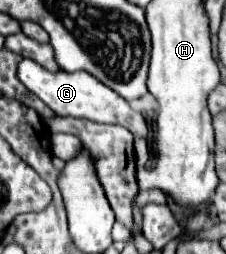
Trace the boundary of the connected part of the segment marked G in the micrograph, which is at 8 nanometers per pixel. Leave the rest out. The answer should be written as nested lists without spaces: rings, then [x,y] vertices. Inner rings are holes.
[[[22,59],[18,65],[18,79],[24,83],[26,89],[30,89],[38,99],[42,99],[56,115],[66,115],[66,117],[84,117],[92,119],[96,123],[118,123],[124,125],[128,131],[138,133],[142,137],[148,137],[148,125],[144,117],[134,111],[124,97],[120,97],[116,91],[100,83],[96,77],[92,77],[86,71],[76,71],[76,73],[50,73],[44,67],[40,67],[32,59]]]

